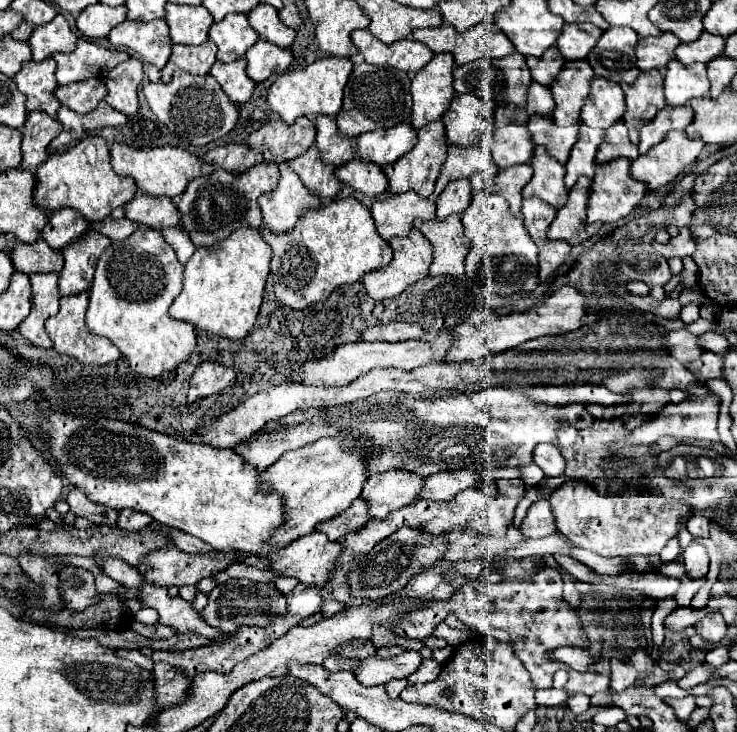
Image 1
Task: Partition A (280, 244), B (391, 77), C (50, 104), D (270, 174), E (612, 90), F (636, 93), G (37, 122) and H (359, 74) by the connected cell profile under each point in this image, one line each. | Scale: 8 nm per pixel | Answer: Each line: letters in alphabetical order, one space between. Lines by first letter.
A
B H
C
D
E
F
G

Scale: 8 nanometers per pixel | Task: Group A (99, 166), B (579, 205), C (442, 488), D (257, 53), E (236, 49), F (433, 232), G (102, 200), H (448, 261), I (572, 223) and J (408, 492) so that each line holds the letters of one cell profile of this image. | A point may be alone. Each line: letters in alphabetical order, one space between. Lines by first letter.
A G
B I
C
D
E
F H
J

